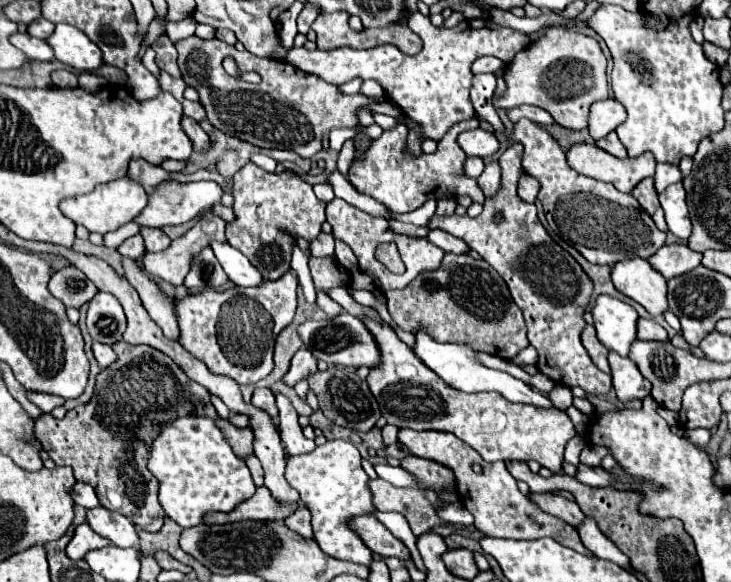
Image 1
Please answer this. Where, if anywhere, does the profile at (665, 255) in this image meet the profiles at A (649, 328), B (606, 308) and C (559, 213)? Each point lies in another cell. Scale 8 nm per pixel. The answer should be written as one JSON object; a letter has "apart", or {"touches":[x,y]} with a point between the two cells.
{"A":"apart","B":"apart","C":{"touches":[656,251]}}

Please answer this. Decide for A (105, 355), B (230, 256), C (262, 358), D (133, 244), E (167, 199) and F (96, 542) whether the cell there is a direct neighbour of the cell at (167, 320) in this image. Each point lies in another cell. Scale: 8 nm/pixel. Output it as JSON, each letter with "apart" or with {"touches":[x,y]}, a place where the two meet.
{"A":"apart","B":"apart","C":{"touches":[176,318]},"D":{"touches":[130,258]},"E":"apart","F":"apart"}

